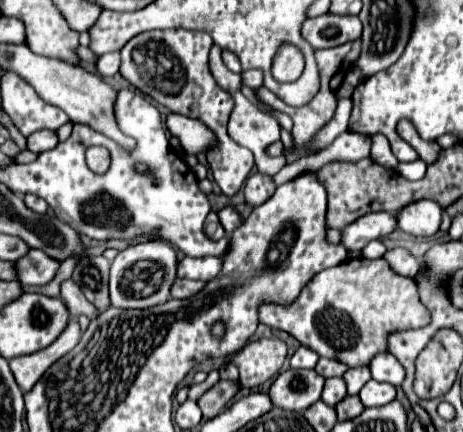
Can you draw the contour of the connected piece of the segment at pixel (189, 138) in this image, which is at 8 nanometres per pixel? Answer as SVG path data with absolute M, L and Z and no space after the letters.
M168 114L166 128L174 138L178 138L186 154L208 152L216 146L216 136L208 128L204 128L200 120L192 120L180 114Z

